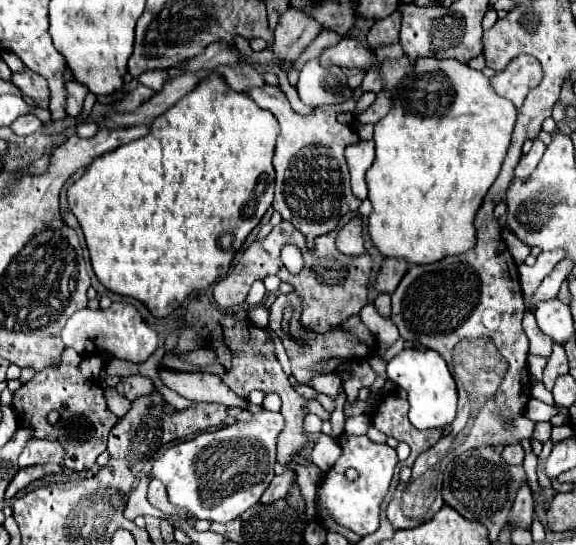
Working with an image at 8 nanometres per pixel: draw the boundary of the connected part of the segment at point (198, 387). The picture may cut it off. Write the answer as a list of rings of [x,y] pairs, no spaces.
[[[161,369],[161,381],[191,401],[213,401],[247,409],[247,401],[235,395],[217,375],[211,373],[169,373],[169,369]]]

